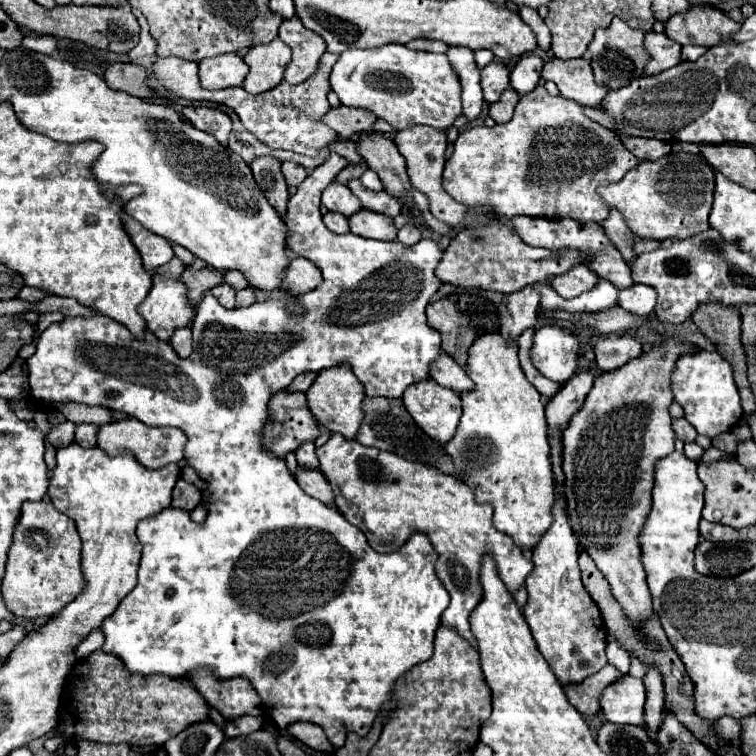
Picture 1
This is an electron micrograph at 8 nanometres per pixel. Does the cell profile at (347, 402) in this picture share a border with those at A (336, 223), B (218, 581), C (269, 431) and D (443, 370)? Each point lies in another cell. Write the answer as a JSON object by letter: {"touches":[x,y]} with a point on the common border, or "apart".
{"A":"apart","B":{"touches":[352,372]},"C":{"touches":[310,410]},"D":"apart"}

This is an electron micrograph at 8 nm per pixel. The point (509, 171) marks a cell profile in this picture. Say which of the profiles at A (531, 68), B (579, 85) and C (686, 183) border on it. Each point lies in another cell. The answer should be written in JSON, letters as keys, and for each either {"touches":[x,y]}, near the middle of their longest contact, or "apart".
{"A":{"touches":[529,93]},"B":{"touches":[571,100]},"C":{"touches":[613,183]}}

